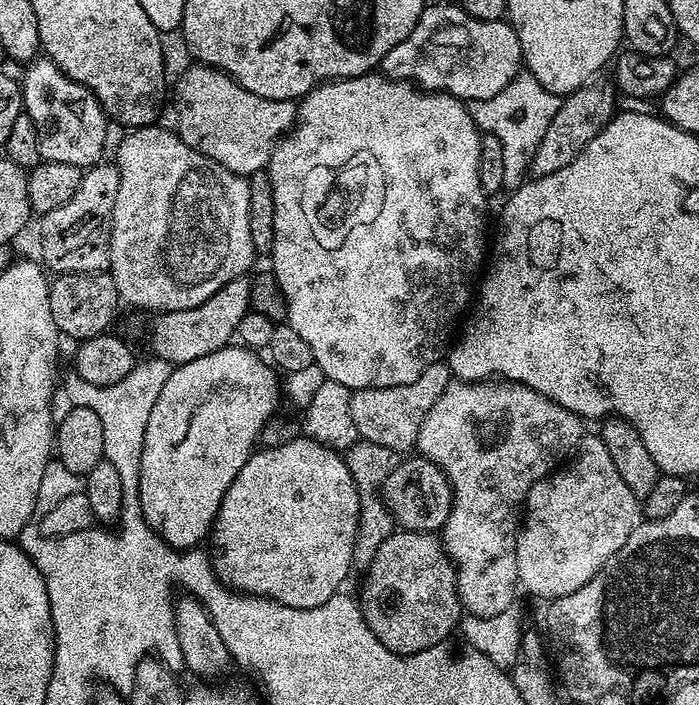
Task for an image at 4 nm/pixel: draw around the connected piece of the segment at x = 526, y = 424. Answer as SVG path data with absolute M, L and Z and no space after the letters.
M453 382L448 384L446 390L438 398L438 402L426 414L426 418L420 427L416 448L419 455L425 456L426 459L434 462L444 471L449 484L452 485L452 507L449 510L448 521L442 529L442 543L456 565L456 585L460 591L460 602L463 611L467 615L481 618L498 616L502 615L507 608L513 607L514 601L512 599L516 596L516 588L518 592L520 578L518 562L516 561L516 537L518 535L518 525L522 520L522 509L525 507L528 498L528 491L545 476L557 471L558 465L567 461L579 449L580 442L586 435L584 424L585 421L581 417L575 416L573 412L562 406L558 406L558 402L538 394L533 388L527 388L525 384L511 382Z

